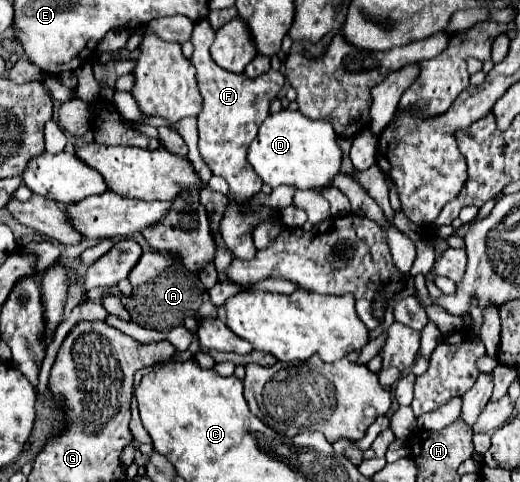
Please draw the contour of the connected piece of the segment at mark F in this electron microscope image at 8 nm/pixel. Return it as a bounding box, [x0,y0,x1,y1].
[191,19,285,259]

